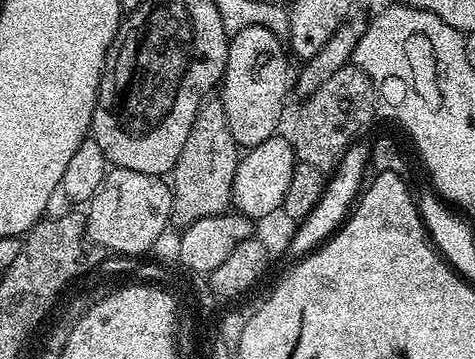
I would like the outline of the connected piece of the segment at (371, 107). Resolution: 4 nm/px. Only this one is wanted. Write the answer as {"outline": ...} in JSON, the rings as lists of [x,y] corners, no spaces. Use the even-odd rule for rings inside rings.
{"outline":[[[349,65],[338,69],[321,87],[314,89],[300,107],[296,115],[296,124],[292,127],[290,138],[292,148],[296,150],[296,158],[306,165],[314,165],[325,173],[335,172],[343,159],[343,155],[360,135],[372,123],[376,111],[378,115],[378,100],[376,90],[370,77],[361,67]]]}

